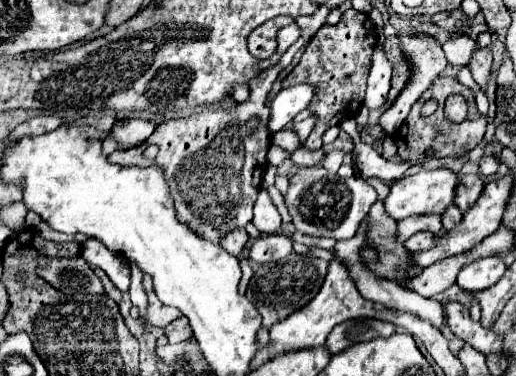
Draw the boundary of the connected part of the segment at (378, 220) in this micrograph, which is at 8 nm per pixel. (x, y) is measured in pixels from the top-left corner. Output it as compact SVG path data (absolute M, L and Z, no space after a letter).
M376 201L368 213L366 231L366 239L370 239L370 243L380 253L378 261L372 265L372 271L382 279L408 287L408 283L412 281L408 273L412 269L418 271L418 267L412 267L412 253L404 247L402 241L398 241L396 225L398 223L384 211L384 203Z

